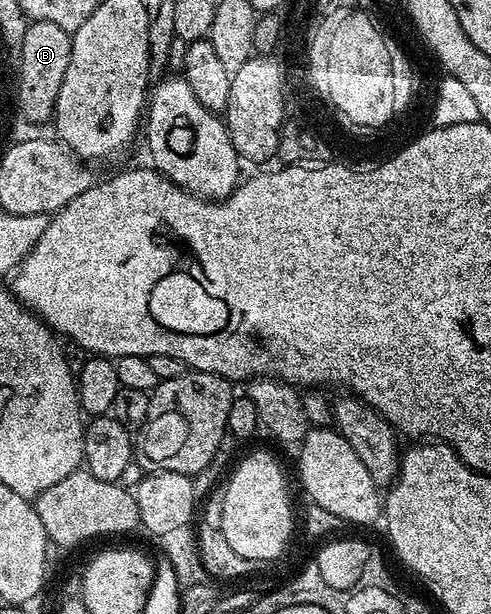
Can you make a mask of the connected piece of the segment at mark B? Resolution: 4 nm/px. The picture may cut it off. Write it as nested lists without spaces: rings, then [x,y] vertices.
[[[39,21],[28,23],[22,46],[18,50],[23,54],[22,91],[17,96],[23,116],[31,124],[43,124],[55,114],[57,94],[61,82],[65,82],[65,70],[69,70],[72,33],[66,32],[53,22]]]

